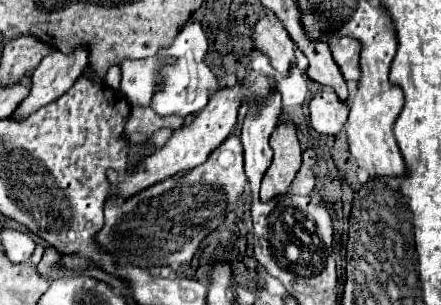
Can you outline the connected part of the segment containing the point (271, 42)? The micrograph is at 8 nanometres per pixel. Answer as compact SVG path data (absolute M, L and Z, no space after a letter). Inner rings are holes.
M268 16L258 18L254 24L252 42L254 42L256 50L260 50L262 54L266 54L270 58L270 66L280 76L288 76L288 70L292 68L292 62L296 58L294 56L296 44L290 40L290 36L280 20L274 20Z

